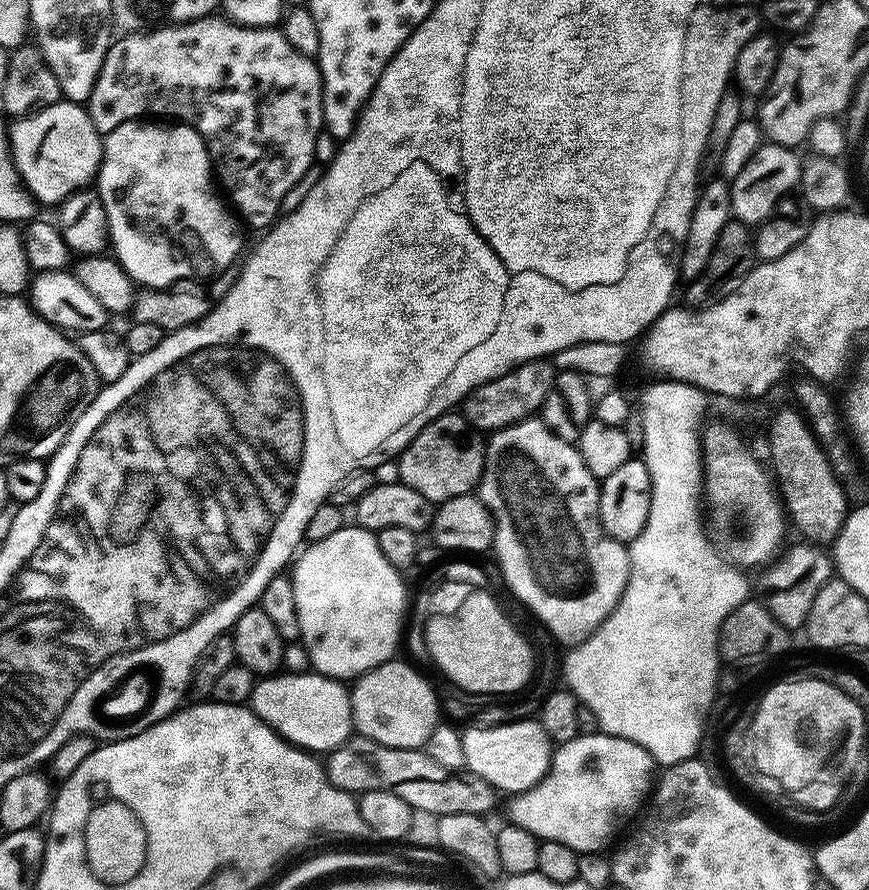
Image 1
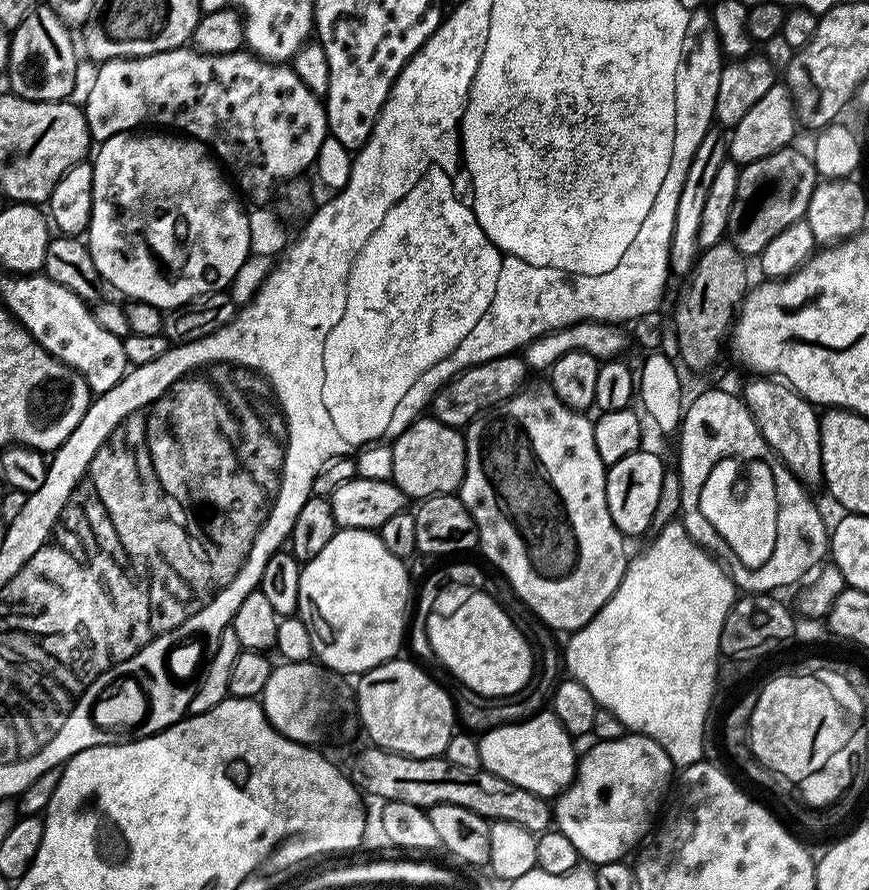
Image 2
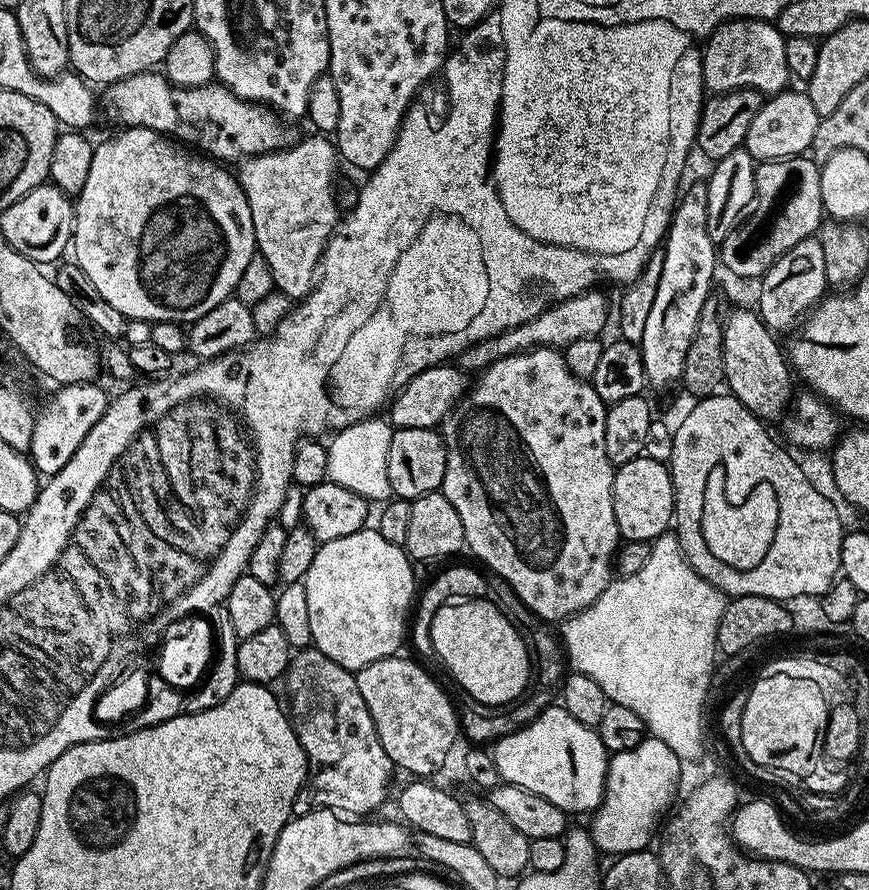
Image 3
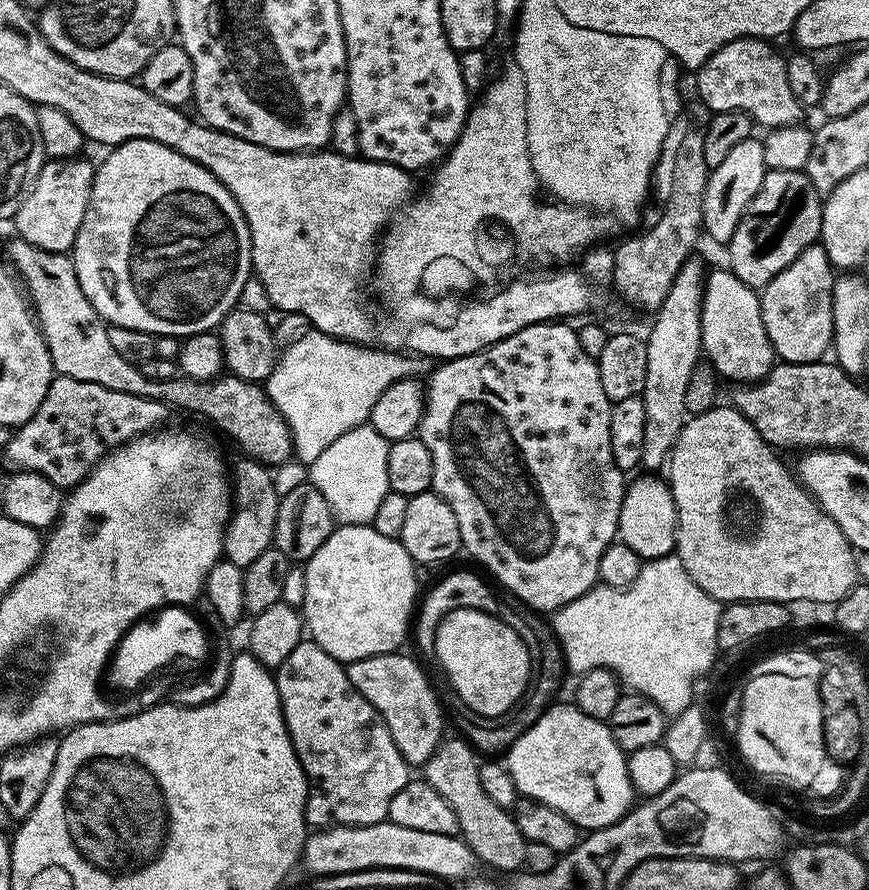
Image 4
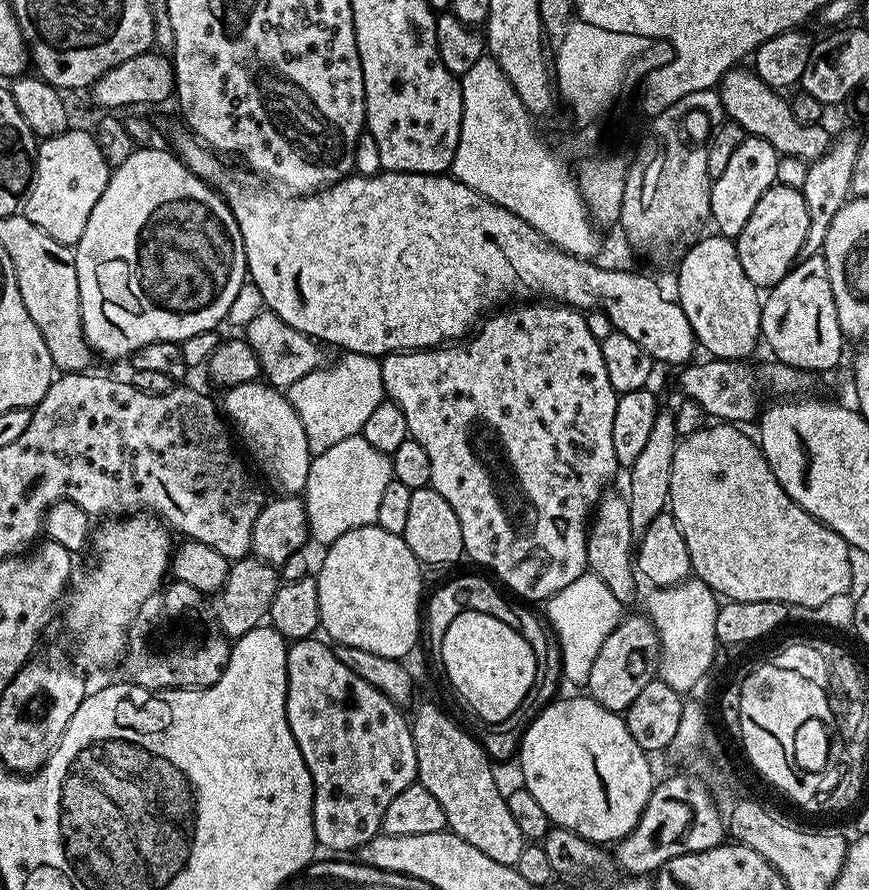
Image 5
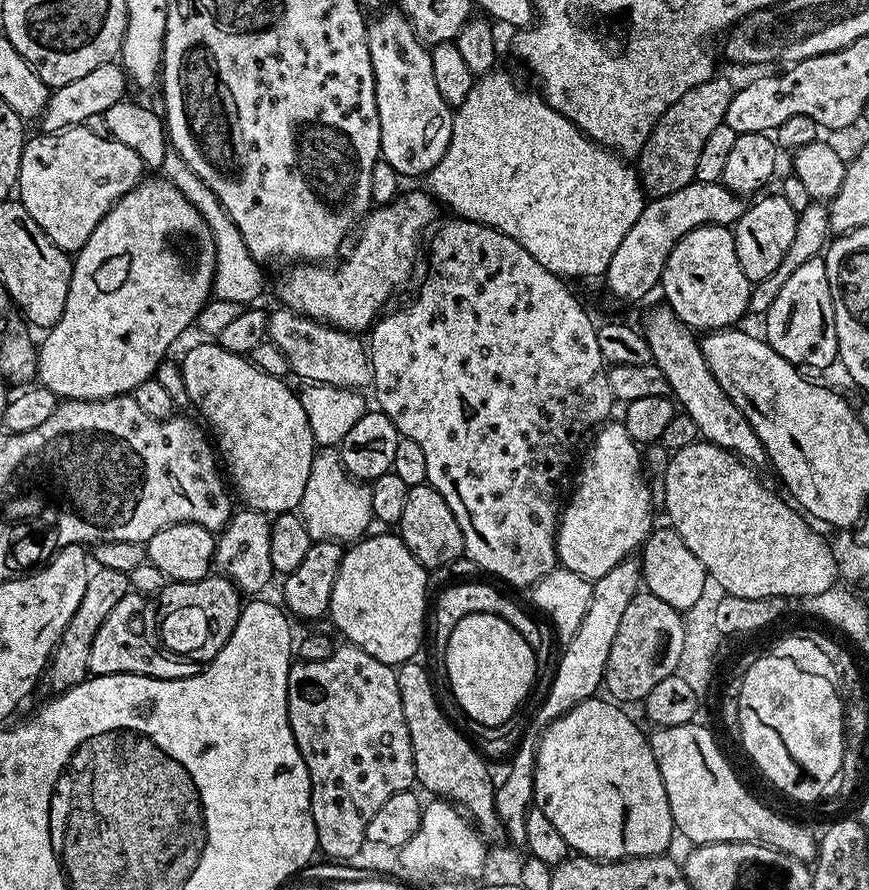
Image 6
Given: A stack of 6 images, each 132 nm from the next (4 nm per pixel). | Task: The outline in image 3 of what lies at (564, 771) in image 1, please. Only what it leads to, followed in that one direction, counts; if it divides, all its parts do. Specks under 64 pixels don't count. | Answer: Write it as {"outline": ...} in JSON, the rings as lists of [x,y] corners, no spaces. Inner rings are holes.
{"outline":[[[645,738],[634,750],[609,755],[604,798],[590,823],[592,841],[601,853],[612,852],[613,857],[624,856],[628,852],[645,851],[651,845],[648,843],[652,835],[655,832],[657,835],[666,813],[673,807],[672,799],[677,799],[679,766],[678,754],[674,754],[666,742],[655,738]]]}

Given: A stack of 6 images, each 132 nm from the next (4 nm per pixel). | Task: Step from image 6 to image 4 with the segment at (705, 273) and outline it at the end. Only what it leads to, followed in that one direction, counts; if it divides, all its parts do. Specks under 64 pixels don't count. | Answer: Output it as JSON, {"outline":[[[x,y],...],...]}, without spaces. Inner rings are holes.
{"outline":[[[721,266],[717,272],[709,271],[704,282],[704,305],[700,311],[700,347],[707,363],[716,370],[717,377],[736,380],[740,384],[751,384],[761,380],[771,370],[777,359],[766,326],[762,322],[762,310],[757,289],[743,284],[731,270]]]}

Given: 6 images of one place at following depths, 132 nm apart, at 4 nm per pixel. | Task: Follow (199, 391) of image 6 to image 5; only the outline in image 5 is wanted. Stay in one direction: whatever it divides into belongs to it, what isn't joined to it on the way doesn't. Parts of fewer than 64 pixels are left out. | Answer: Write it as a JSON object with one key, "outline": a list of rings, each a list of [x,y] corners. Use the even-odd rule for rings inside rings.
{"outline":[[[261,381],[240,383],[227,389],[222,408],[241,438],[262,466],[265,474],[285,495],[303,493],[312,459],[301,419],[279,389]]]}

